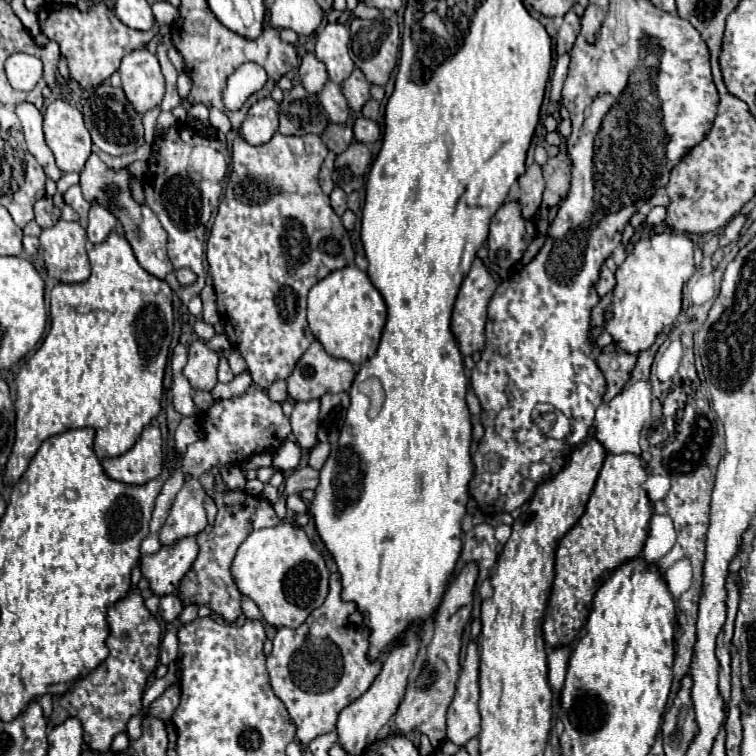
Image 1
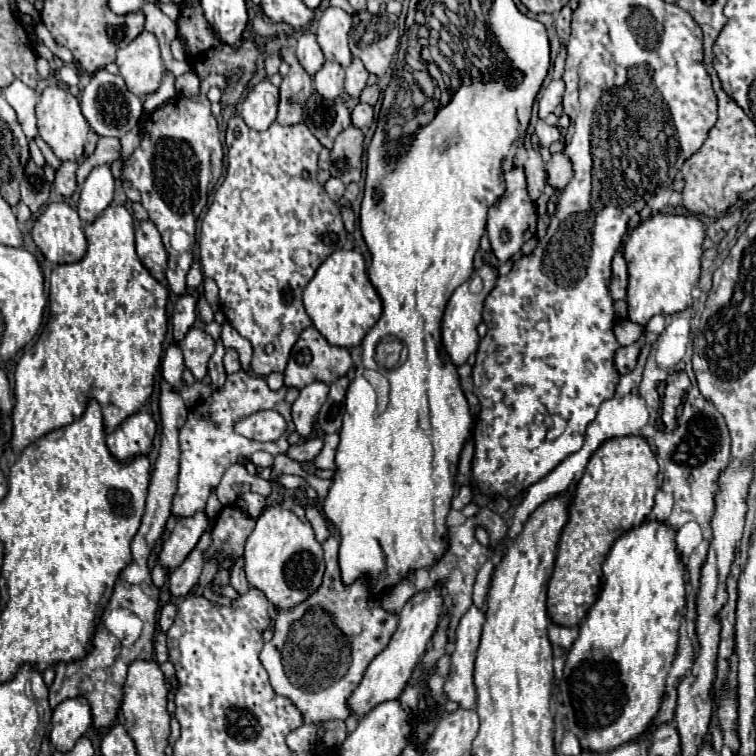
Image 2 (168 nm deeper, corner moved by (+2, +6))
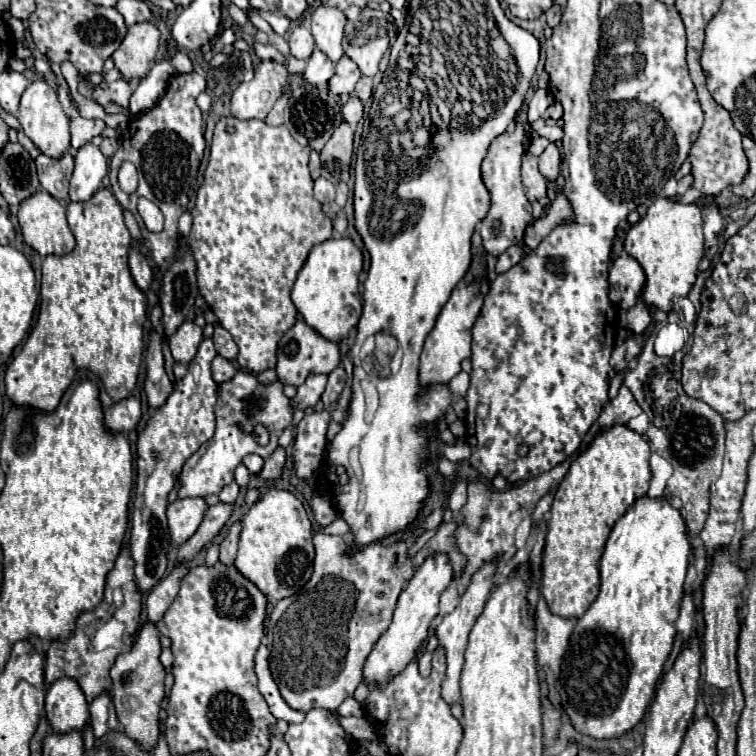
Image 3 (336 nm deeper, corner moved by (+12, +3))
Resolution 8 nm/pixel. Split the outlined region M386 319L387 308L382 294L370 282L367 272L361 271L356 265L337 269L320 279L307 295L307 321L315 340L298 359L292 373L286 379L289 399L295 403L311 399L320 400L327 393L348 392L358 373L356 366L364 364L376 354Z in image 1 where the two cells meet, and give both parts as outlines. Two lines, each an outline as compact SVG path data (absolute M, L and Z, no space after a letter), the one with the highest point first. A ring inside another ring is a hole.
M356 265L332 271L307 295L307 321L315 340L322 343L328 355L356 366L376 354L386 319L387 308L382 294L370 282L367 272Z
M314 340L310 347L301 355L290 376L287 377L287 390L289 399L295 402L319 399L327 393L348 392L355 376L358 373L356 365L345 359L337 359L328 355L320 341Z

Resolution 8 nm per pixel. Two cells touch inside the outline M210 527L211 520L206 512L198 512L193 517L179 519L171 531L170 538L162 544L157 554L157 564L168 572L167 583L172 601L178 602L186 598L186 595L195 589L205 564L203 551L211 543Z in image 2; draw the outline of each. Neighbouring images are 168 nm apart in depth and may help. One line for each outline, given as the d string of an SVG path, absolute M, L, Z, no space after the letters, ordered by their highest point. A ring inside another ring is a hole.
M206 512L179 519L171 531L170 538L162 544L157 554L157 564L168 573L180 567L210 527L211 520Z
M208 530L202 535L182 565L167 574L168 589L170 589L172 601L178 602L186 598L186 595L195 589L205 564L203 551L207 549L210 543L210 531Z

